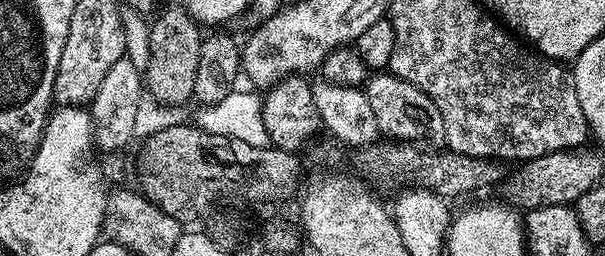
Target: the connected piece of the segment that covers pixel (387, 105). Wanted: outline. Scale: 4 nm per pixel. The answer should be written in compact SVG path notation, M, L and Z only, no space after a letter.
M375 71L365 82L365 92L369 107L373 107L373 116L384 138L395 143L439 143L445 138L445 119L437 111L437 103L425 95L413 83L393 75L390 71Z

